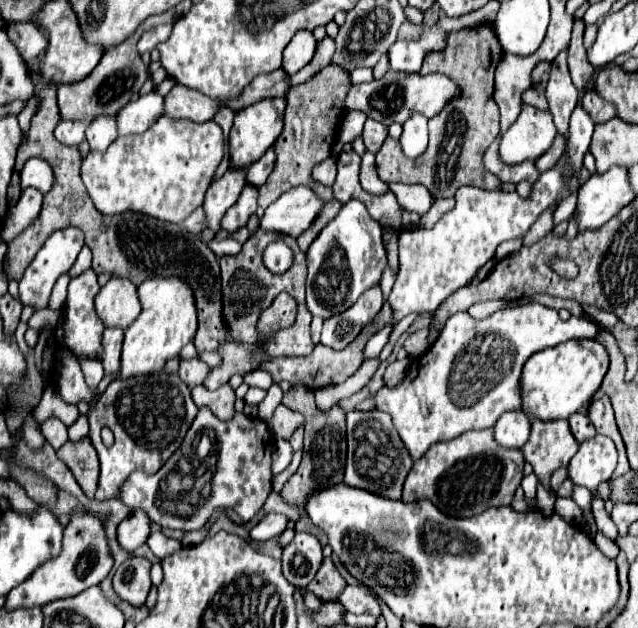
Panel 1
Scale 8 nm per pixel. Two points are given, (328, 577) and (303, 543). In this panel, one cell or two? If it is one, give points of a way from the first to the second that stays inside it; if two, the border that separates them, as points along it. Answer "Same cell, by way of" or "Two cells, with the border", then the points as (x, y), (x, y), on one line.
Two cells, with the border (307, 589), (307, 586), (317, 575), (324, 559)

